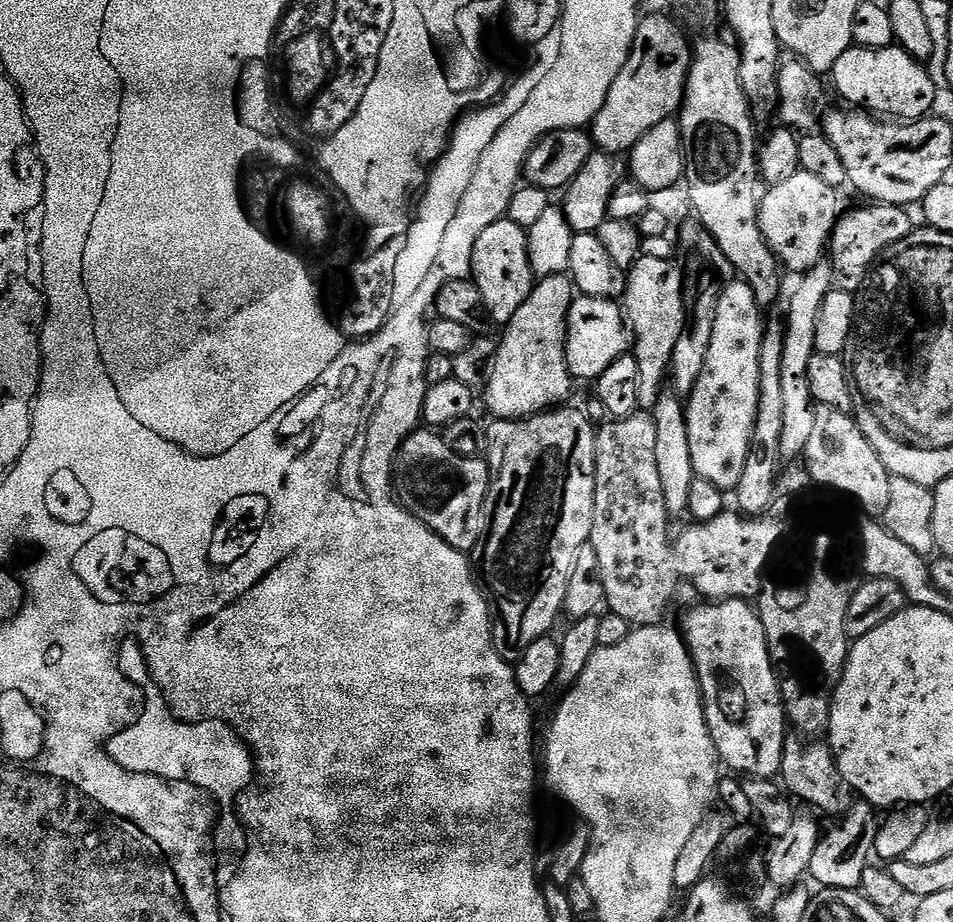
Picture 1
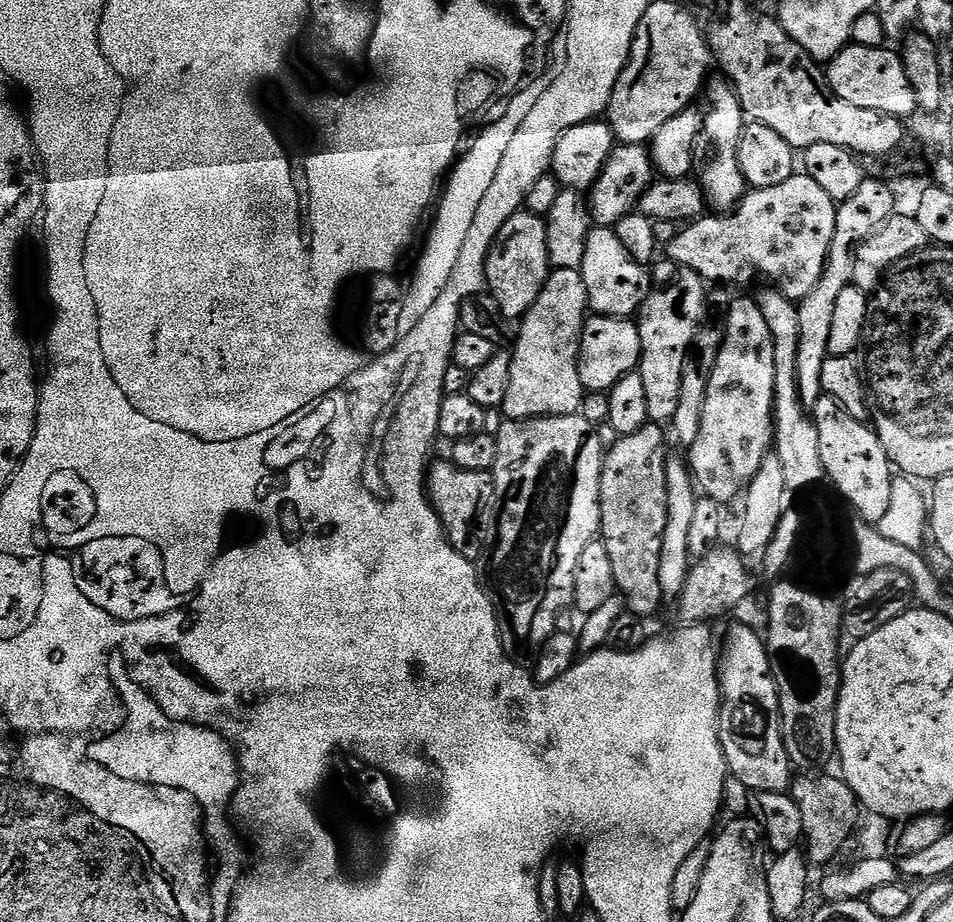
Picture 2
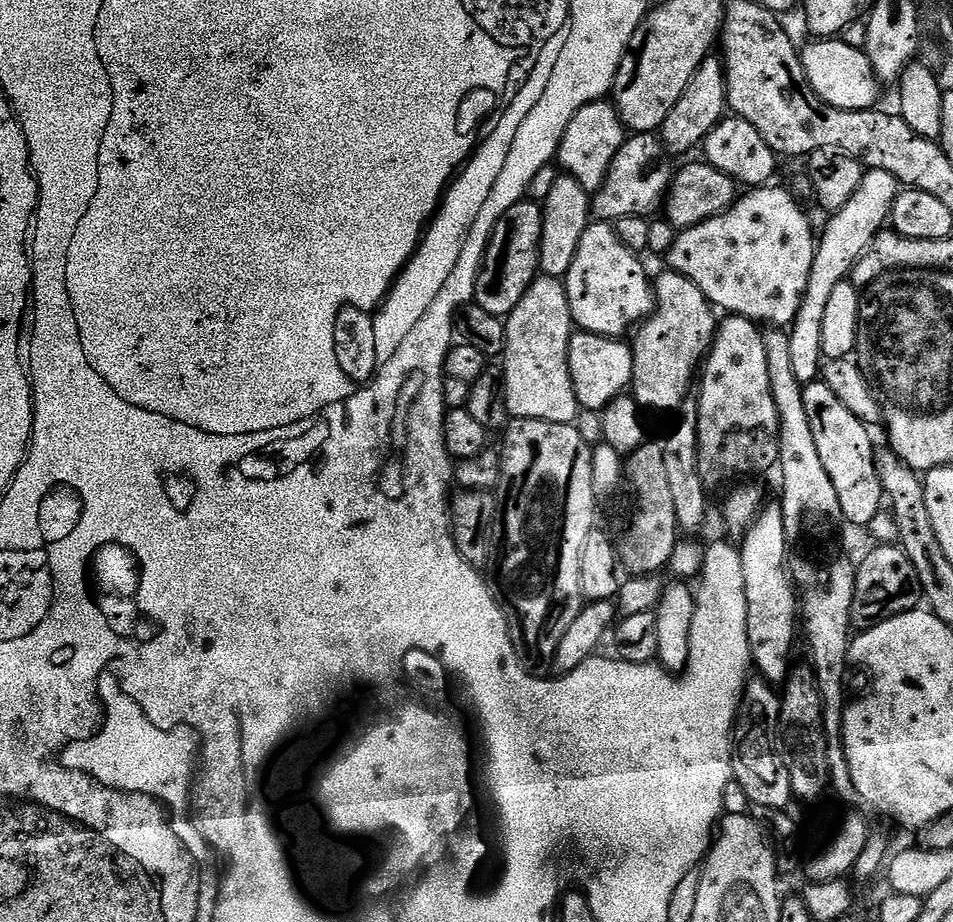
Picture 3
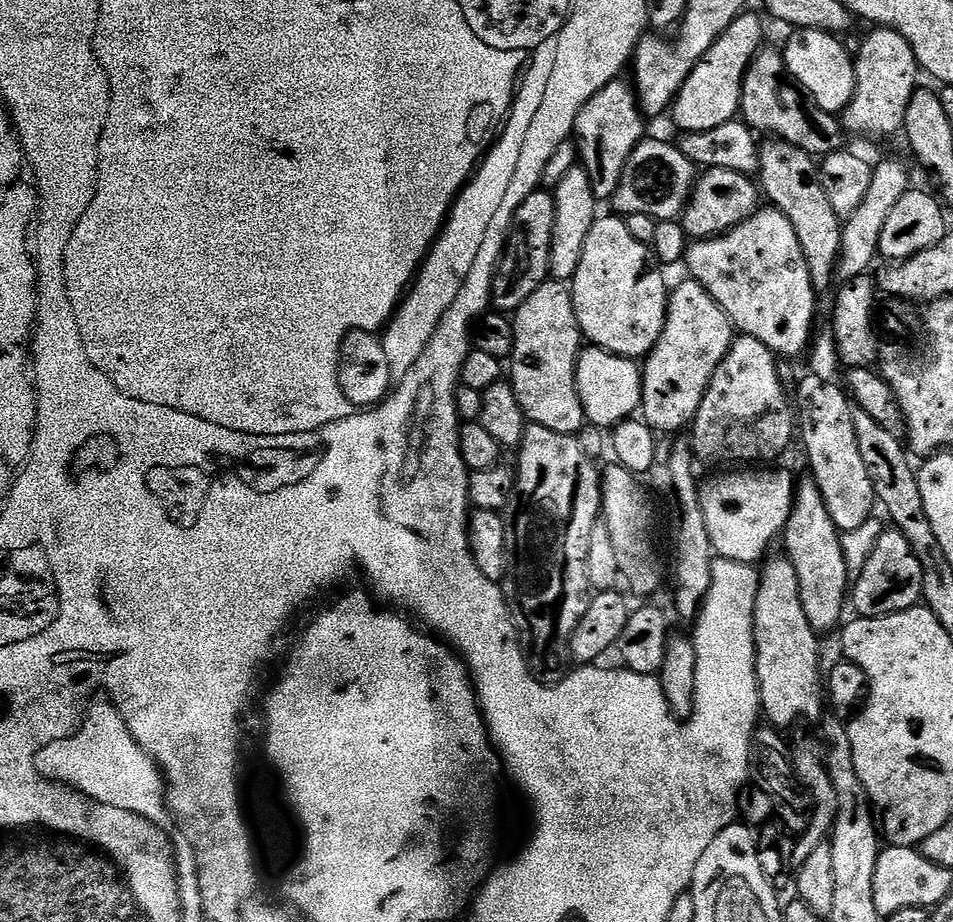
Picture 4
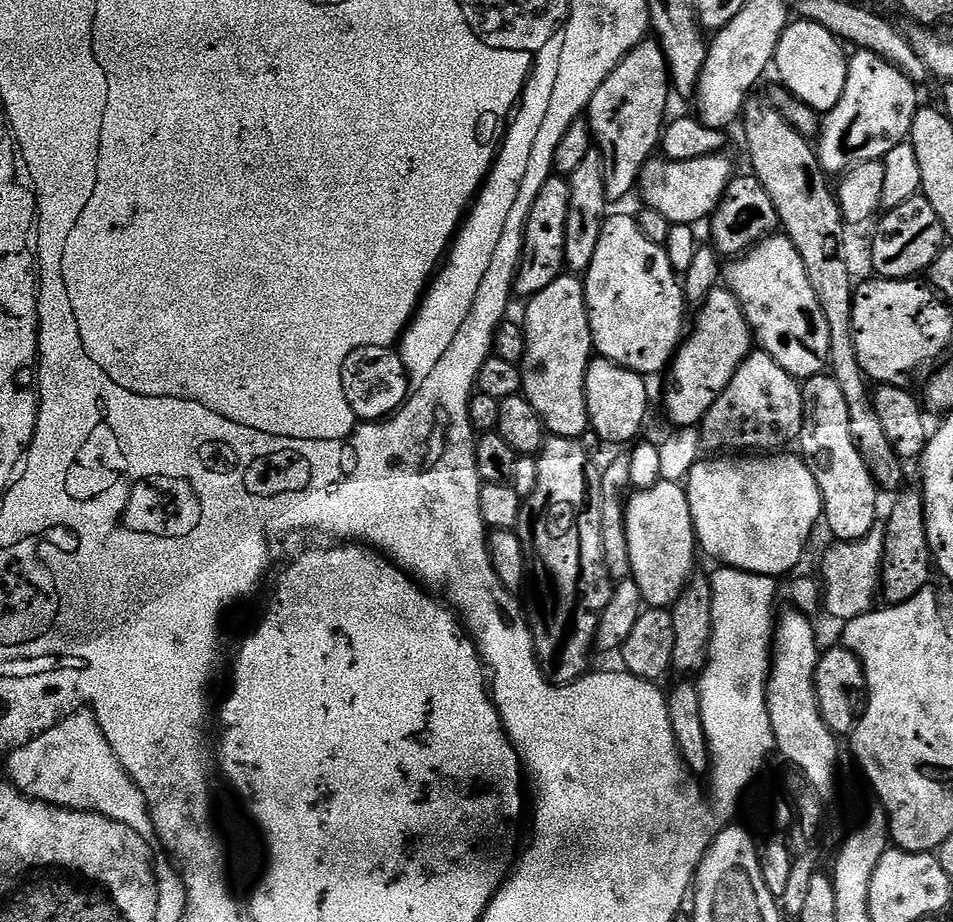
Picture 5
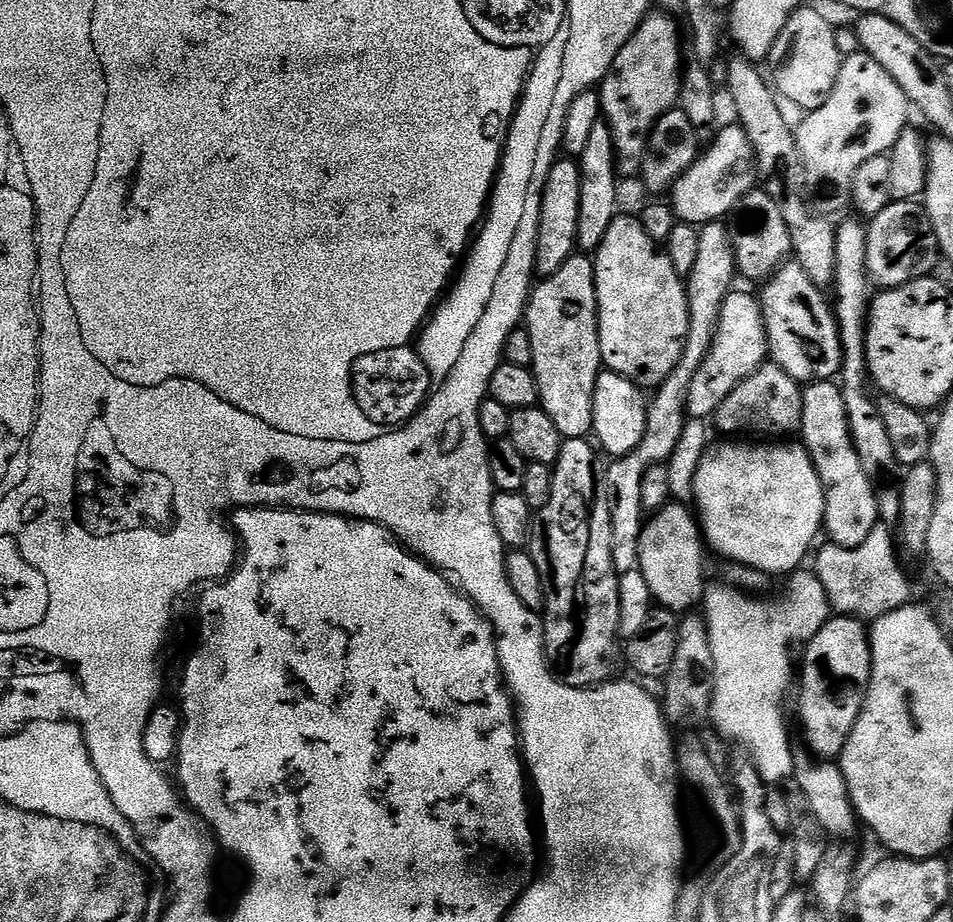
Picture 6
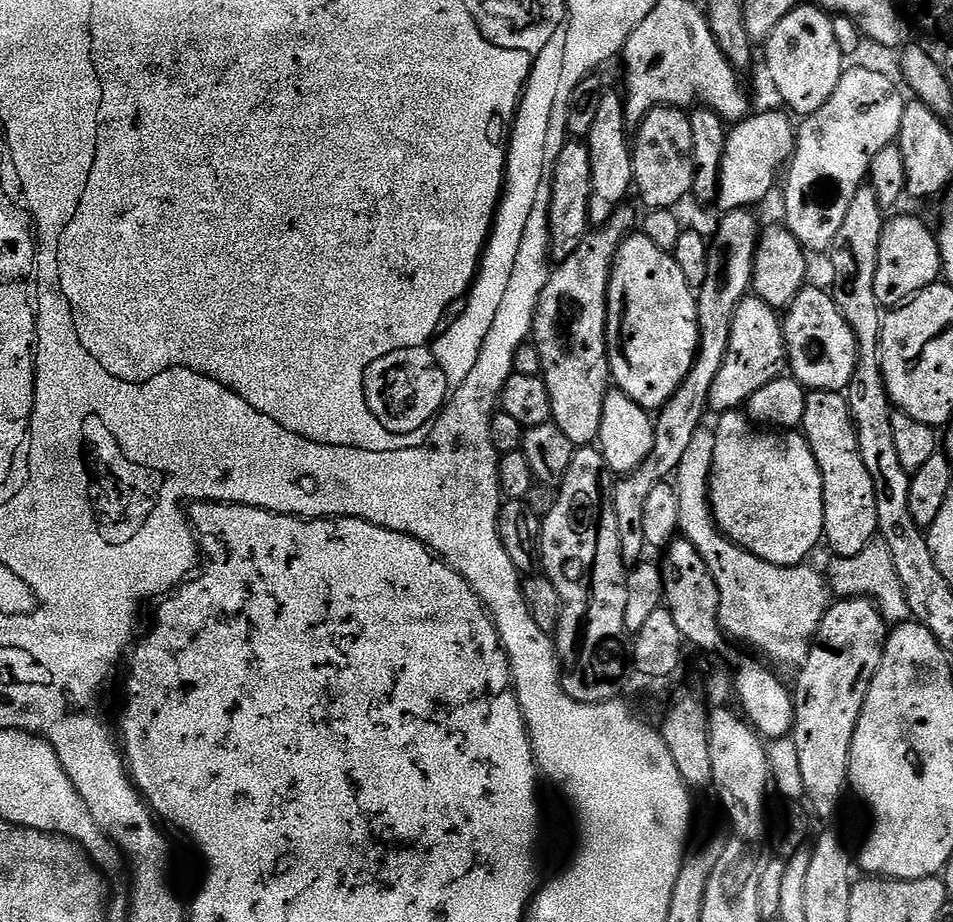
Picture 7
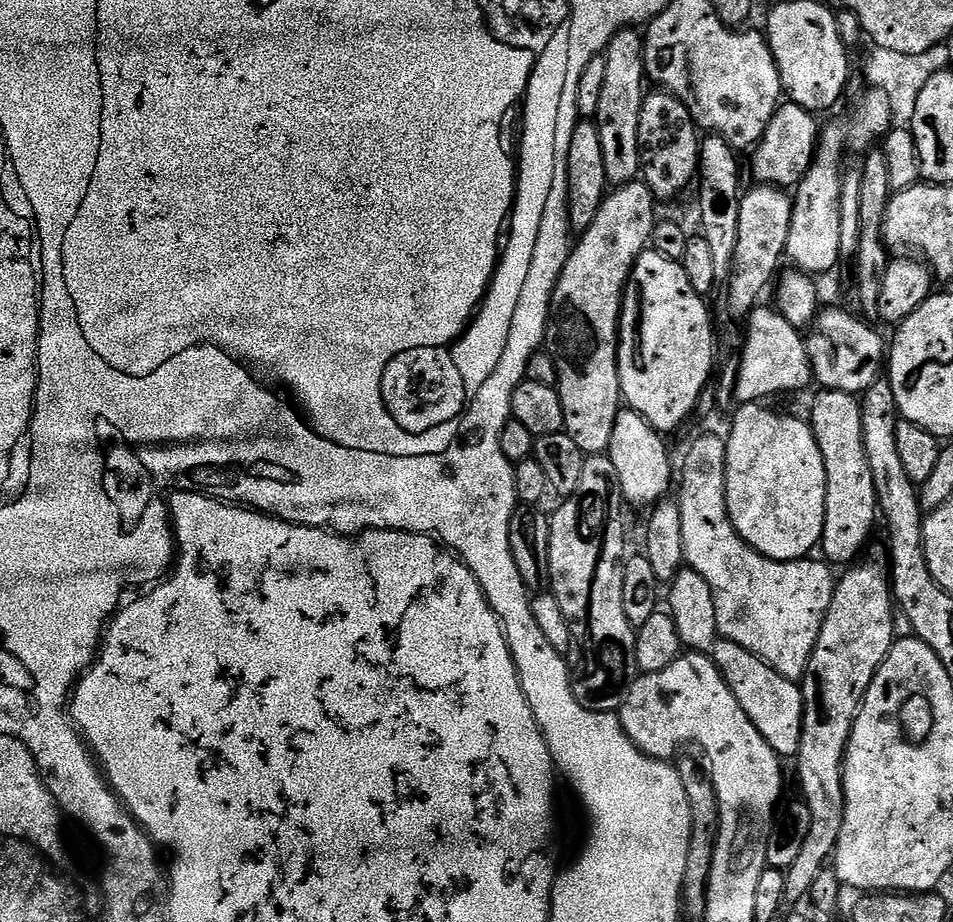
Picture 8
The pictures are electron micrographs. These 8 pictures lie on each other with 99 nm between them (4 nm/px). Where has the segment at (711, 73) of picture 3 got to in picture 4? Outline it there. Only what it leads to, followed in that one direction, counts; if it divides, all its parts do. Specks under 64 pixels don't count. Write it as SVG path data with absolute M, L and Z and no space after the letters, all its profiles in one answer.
M741 14L706 50L704 57L694 66L676 95L676 102L670 109L670 117L681 129L681 133L714 130L726 122L737 119L741 111L744 76L756 53L761 51L764 40L764 24L756 16Z

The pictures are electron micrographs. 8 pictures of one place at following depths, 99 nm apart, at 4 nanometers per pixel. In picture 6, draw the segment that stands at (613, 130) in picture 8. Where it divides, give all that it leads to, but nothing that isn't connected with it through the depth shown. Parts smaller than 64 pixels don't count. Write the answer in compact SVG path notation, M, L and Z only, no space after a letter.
M599 122L594 126L587 140L586 150L578 157L580 164L580 188L578 194L580 203L576 207L576 221L578 222L575 247L584 254L594 254L598 246L602 246L602 238L606 238L606 230L610 230L610 222L618 215L616 203L620 200L620 188L616 185L618 173L616 170L616 151L614 138L610 126Z

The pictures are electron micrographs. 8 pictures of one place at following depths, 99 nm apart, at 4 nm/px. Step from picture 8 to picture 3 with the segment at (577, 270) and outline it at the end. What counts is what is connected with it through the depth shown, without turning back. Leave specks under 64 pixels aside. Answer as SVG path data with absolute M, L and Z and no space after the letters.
M543 274L537 275L534 283L530 286L530 290L526 290L526 294L522 298L522 302L518 302L518 306L514 306L514 310L506 317L506 323L504 325L504 351L502 353L502 359L504 359L504 364L502 363L502 375L504 378L504 404L508 407L509 413L513 417L519 418L521 420L545 420L546 422L554 422L555 424L571 424L577 418L576 415L581 415L582 409L580 403L576 400L576 385L574 383L574 373L572 367L568 365L568 351L572 349L572 338L574 335L574 325L572 323L572 315L570 314L570 302L568 301L568 292L564 288L564 280L557 278L555 276L545 276Z

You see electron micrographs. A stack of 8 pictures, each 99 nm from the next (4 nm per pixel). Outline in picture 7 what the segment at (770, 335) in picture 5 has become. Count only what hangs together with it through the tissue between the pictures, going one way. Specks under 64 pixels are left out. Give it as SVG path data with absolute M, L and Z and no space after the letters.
M806 286L794 298L794 302L782 316L784 346L791 375L808 390L844 392L850 378L854 378L854 366L858 358L856 339L838 306L832 300L831 291Z

